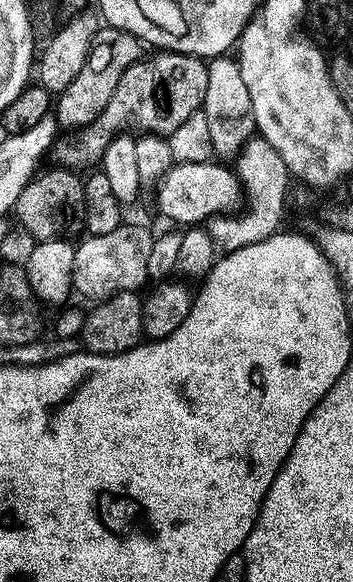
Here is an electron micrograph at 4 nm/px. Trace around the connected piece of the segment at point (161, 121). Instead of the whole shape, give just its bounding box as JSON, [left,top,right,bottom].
[51,52,208,168]

